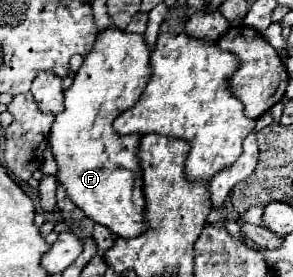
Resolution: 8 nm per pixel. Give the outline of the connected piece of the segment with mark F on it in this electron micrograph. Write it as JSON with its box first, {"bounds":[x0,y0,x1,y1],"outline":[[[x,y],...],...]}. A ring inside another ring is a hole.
{"bounds":[49,25,151,239],"outline":[[[115,25],[103,29],[97,35],[97,41],[89,55],[85,55],[83,65],[75,73],[75,79],[69,89],[65,89],[65,111],[55,115],[55,121],[51,125],[49,145],[53,151],[53,157],[59,165],[57,181],[65,185],[69,197],[73,203],[95,223],[105,225],[115,237],[133,239],[141,233],[145,233],[145,195],[141,185],[141,163],[137,157],[137,149],[141,145],[141,137],[117,137],[117,131],[113,129],[113,121],[123,113],[125,109],[133,107],[145,85],[151,77],[151,49],[145,43],[145,35],[141,33],[125,33],[117,29]]]}

